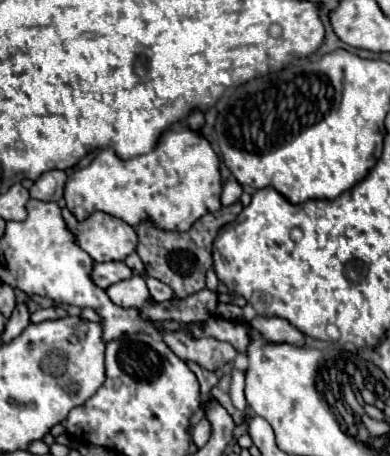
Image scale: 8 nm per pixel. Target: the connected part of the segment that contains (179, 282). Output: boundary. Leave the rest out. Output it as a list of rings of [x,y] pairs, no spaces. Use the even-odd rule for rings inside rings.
[[[234,202],[232,206],[222,206],[222,210],[218,214],[206,214],[202,216],[194,226],[192,230],[188,232],[172,232],[172,230],[162,230],[158,226],[154,226],[150,220],[144,220],[136,226],[136,234],[138,234],[138,256],[142,258],[144,266],[146,266],[146,272],[148,276],[152,278],[158,278],[160,282],[168,284],[174,292],[176,292],[176,298],[188,298],[190,294],[196,294],[200,290],[206,288],[206,270],[212,268],[212,242],[214,242],[214,236],[218,234],[218,230],[232,222],[242,210],[242,202]],[[196,232],[196,238],[192,238],[190,242],[190,236]]]

